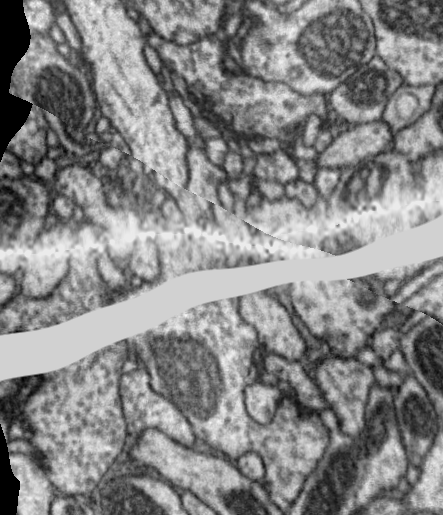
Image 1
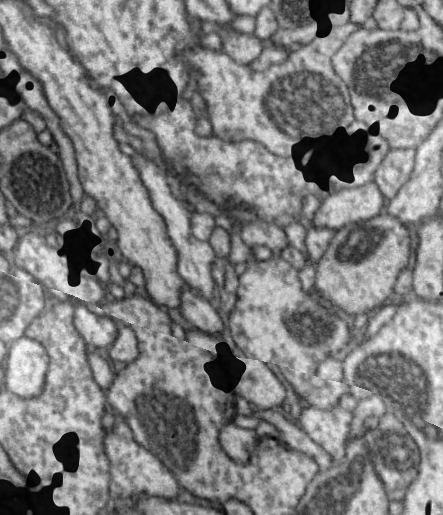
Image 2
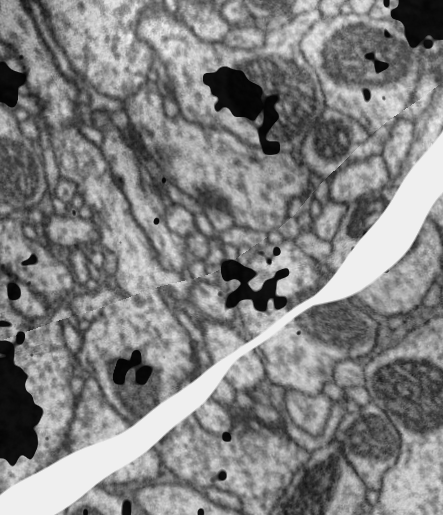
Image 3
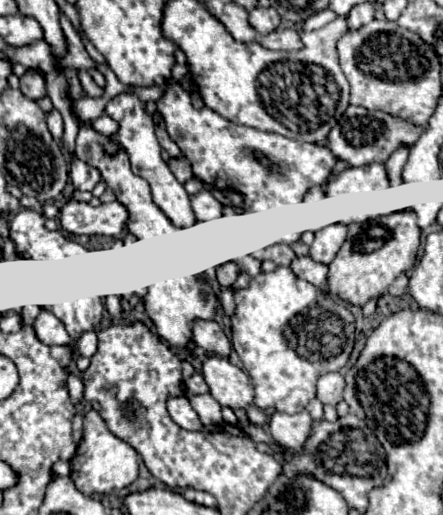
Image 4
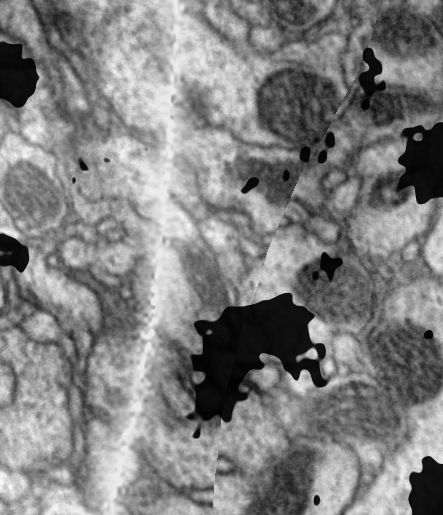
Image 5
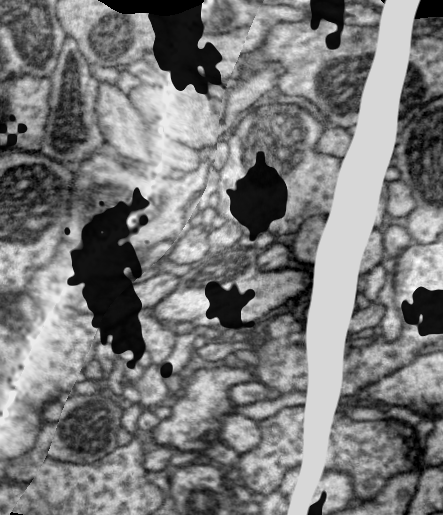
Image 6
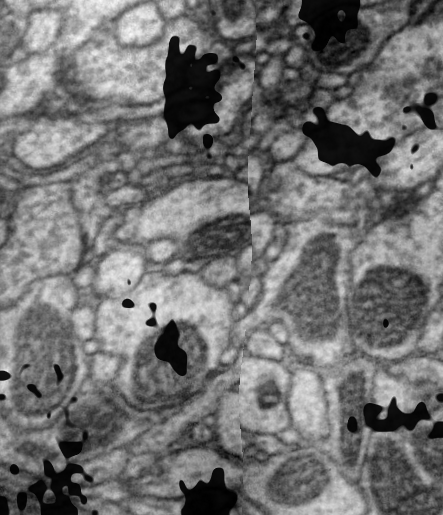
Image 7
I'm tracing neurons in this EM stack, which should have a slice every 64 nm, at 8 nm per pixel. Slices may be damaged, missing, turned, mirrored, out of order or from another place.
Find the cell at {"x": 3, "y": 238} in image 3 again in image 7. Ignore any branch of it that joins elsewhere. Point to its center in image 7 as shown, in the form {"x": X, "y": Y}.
{"x": 236, "y": 85}

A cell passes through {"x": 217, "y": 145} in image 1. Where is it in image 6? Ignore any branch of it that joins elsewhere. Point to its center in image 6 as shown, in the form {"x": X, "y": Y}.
{"x": 194, "y": 246}

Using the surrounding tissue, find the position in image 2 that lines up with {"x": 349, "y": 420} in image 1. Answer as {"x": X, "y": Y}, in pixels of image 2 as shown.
{"x": 331, "y": 459}

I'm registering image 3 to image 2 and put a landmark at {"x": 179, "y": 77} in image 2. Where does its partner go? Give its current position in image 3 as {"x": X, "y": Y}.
{"x": 147, "y": 55}

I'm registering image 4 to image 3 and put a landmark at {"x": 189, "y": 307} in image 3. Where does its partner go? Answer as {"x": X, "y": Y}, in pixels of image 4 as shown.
{"x": 184, "y": 338}

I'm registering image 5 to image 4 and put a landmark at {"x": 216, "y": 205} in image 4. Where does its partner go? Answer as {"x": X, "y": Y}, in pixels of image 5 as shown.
{"x": 222, "y": 227}

